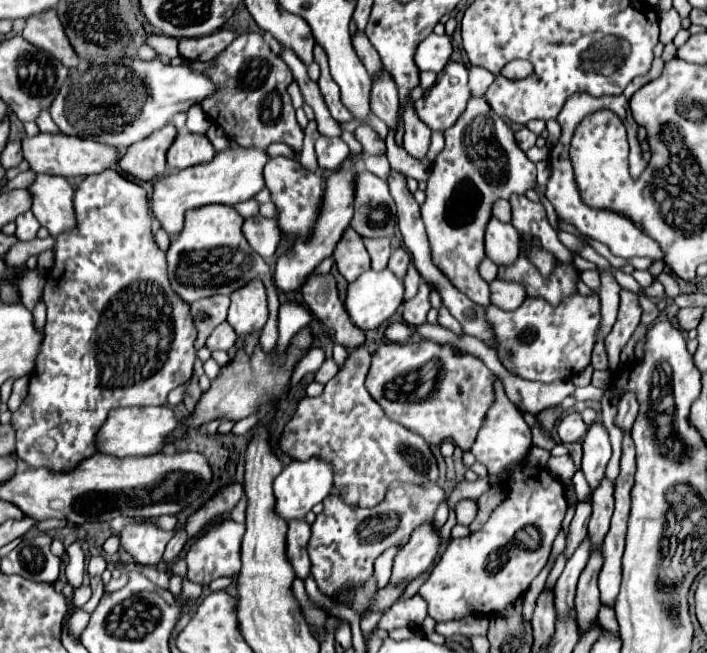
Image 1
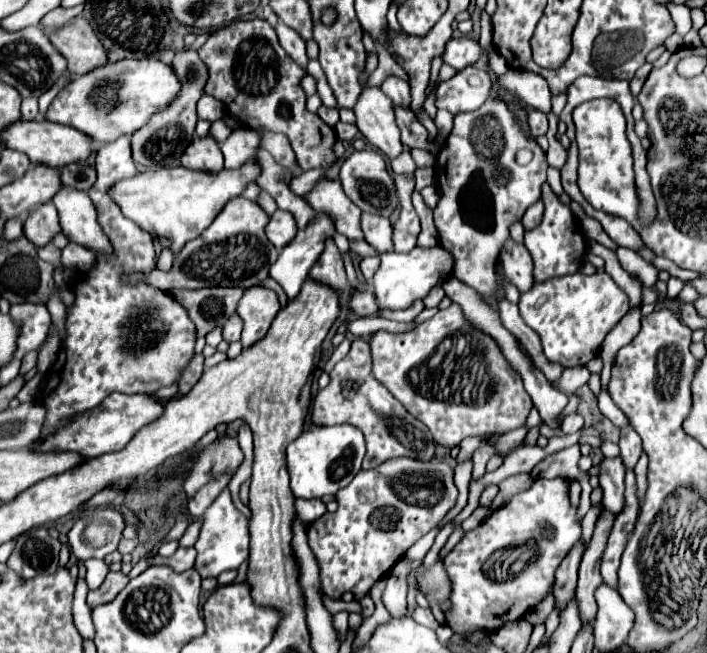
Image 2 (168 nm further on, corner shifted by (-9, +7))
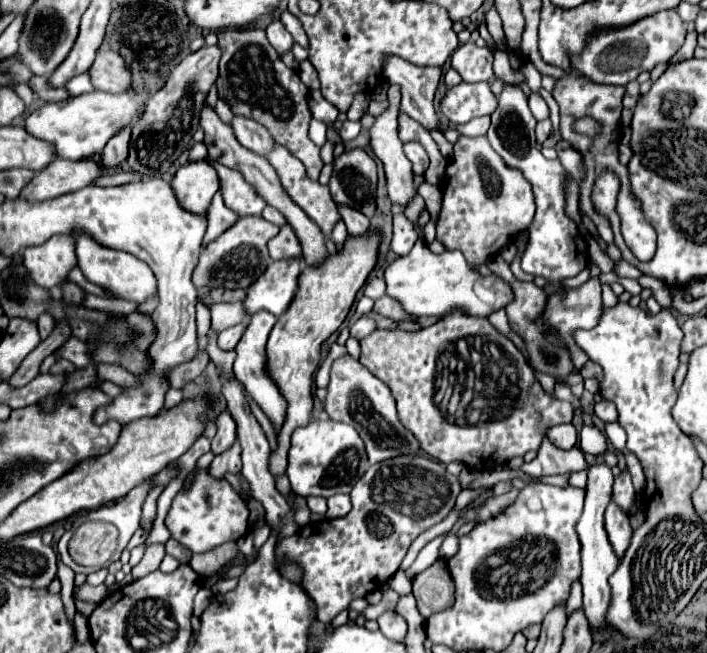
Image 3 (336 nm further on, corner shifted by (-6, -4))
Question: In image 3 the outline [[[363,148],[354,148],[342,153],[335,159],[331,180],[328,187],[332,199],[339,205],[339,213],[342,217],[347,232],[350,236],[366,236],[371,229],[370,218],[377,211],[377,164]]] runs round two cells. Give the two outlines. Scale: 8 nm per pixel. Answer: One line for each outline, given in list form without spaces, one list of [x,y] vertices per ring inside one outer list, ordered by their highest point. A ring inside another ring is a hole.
[[[354,148],[335,159],[328,187],[337,205],[355,208],[373,218],[377,211],[377,164],[363,148]]]
[[[339,205],[339,213],[342,217],[347,232],[350,236],[366,236],[371,229],[371,222],[368,216],[364,216],[355,208],[349,208],[346,205]]]

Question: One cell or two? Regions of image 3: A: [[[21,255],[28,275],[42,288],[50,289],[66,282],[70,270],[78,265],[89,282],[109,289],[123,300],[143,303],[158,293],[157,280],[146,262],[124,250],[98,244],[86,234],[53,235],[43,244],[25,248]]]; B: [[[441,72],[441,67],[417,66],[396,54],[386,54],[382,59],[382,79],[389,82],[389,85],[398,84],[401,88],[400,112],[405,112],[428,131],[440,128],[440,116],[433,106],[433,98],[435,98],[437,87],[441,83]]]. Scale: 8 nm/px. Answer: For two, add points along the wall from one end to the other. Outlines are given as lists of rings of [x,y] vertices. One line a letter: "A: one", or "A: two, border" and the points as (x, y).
A: two, border (73, 235), (73, 251), (77, 264)
B: one

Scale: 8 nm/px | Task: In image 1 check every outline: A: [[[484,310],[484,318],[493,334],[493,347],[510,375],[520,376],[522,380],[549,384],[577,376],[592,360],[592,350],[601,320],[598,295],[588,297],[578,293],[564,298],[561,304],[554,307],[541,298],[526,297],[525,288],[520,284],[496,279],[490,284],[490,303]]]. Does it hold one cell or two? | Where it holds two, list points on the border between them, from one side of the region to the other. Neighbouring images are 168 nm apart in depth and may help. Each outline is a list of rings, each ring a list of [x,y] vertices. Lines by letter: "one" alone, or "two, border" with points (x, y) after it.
A: two, border (526, 297), (515, 309), (509, 310), (489, 303)

